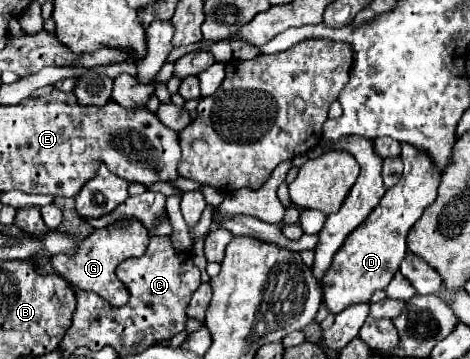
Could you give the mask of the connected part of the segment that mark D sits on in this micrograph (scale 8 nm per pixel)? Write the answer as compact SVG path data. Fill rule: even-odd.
M402 144L404 172L396 186L392 186L372 214L346 238L344 246L334 256L332 268L326 272L322 280L324 302L328 304L330 312L338 314L350 304L370 302L374 290L382 290L390 284L394 274L398 272L402 258L406 256L406 236L416 220L422 216L424 208L430 206L436 198L436 190L440 184L440 174L434 170L434 162L422 154L422 150L414 150L414 146Z

